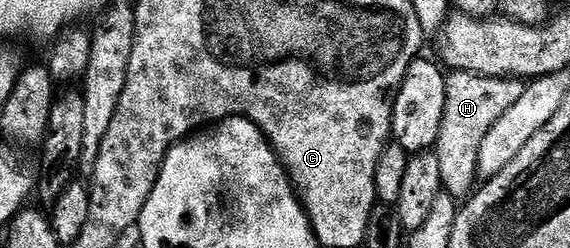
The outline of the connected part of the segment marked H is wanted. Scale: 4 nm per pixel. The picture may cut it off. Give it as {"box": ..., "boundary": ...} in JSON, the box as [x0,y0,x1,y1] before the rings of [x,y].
{"box":[433,72,524,199],"boundary":[[[448,72],[446,74],[447,90],[443,96],[443,118],[439,124],[439,135],[435,139],[433,153],[440,161],[440,179],[442,188],[456,199],[463,199],[476,188],[478,153],[482,140],[490,129],[522,97],[524,82],[506,77],[480,77],[473,73]]]}

